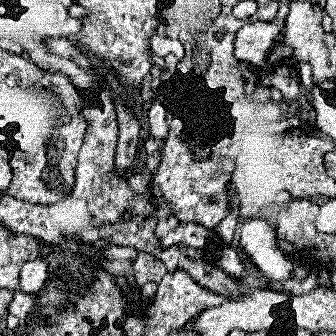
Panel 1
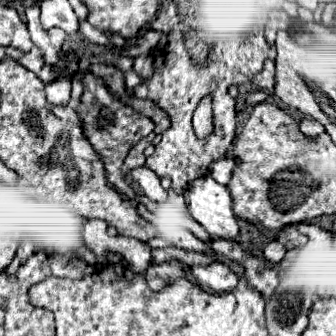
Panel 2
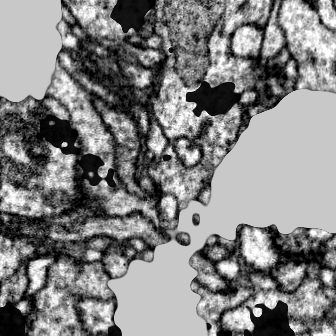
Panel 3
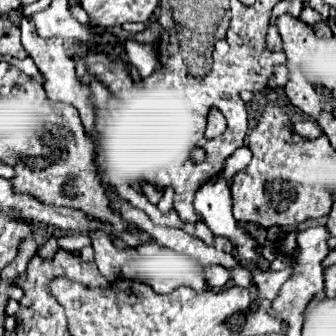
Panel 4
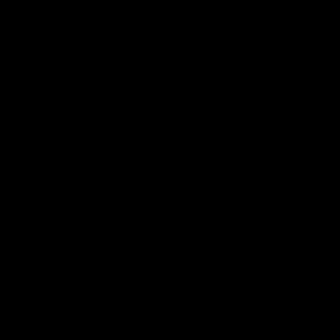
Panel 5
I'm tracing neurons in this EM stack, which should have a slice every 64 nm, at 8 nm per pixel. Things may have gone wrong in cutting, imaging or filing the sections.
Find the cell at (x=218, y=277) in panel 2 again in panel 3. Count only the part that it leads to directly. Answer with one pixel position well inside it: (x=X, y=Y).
(x=230, y=268)

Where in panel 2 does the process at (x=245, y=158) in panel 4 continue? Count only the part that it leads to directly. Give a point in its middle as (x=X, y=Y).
(x=221, y=170)

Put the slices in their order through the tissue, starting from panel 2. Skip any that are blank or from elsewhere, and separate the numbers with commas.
2, 4, 3, 1

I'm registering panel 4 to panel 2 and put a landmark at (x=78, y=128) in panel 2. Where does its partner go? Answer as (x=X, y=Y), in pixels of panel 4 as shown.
(x=77, y=128)

